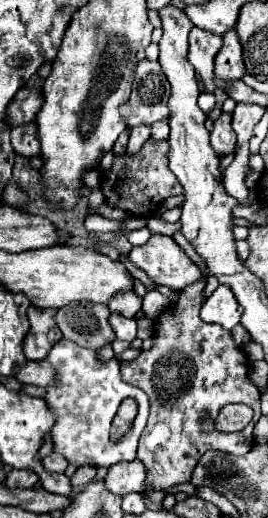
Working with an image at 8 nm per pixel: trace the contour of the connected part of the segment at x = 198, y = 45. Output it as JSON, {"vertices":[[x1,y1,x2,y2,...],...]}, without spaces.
{"vertices":[[193,27,189,33,189,63,193,65,195,73,201,77,205,91,213,93,217,89,215,75,213,75,213,59,221,49,221,37,199,27]]}

